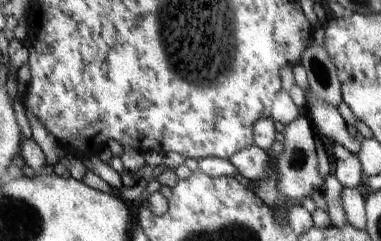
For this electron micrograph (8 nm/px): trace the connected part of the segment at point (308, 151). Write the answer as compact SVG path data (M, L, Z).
M301 111L299 117L285 126L284 152L275 156L280 173L278 190L288 196L290 203L302 204L304 198L311 198L314 192L319 192L324 197L325 180L319 173L317 152L315 151L316 136L314 126L305 111Z

